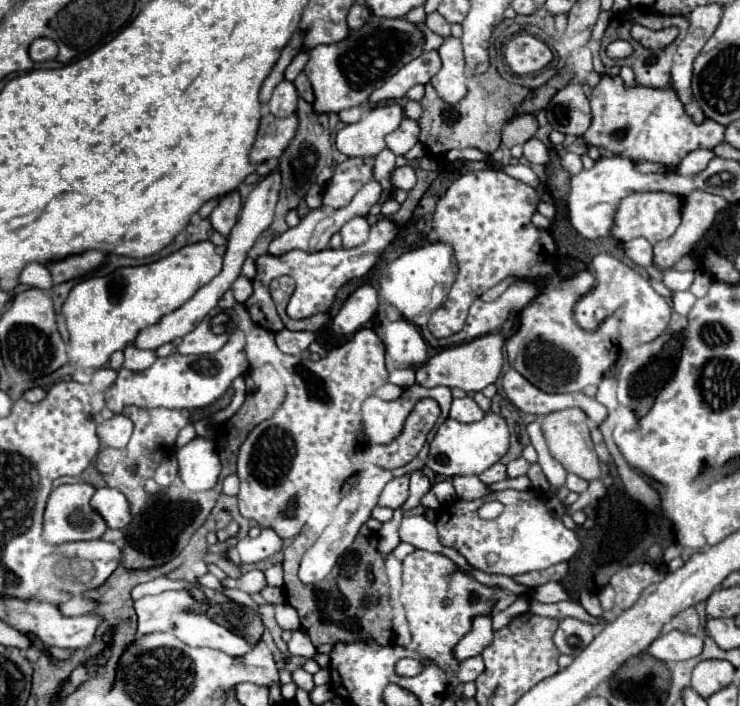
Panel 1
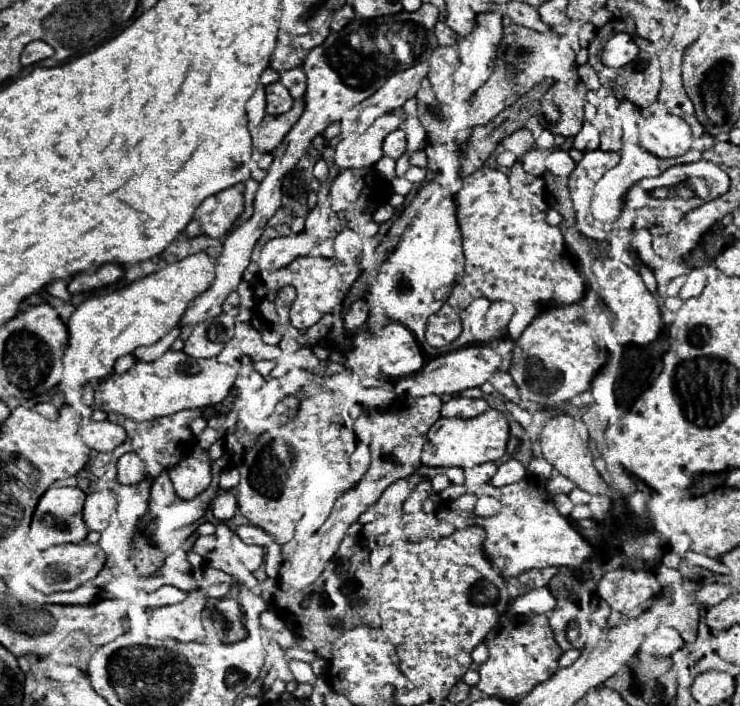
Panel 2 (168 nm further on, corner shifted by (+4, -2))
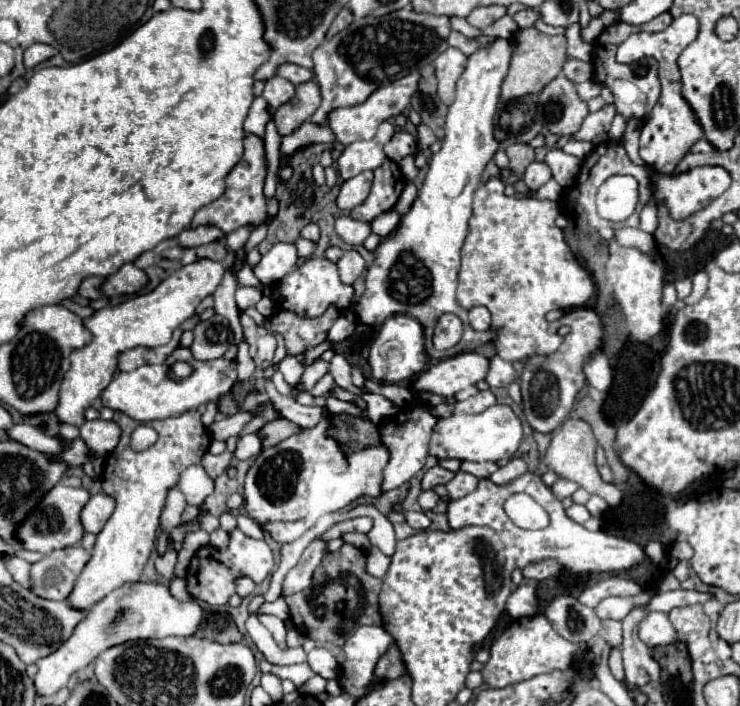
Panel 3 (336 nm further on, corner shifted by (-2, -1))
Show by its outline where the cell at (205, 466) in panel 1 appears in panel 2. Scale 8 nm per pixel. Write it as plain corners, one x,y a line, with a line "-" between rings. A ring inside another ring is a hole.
185,455
169,469
175,493
181,499
193,499
211,481
211,463
207,459
197,459
195,455

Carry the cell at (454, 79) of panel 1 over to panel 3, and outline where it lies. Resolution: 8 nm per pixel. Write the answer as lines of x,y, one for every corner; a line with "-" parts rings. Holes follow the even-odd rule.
447,48
435,60
435,74
439,80
439,98
445,104
451,104
455,98
455,82
467,64
467,56
455,48

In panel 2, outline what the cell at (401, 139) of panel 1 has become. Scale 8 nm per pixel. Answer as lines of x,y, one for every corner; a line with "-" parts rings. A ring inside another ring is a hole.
395,129
385,137
383,153
391,159
397,159
405,153
405,131
403,129

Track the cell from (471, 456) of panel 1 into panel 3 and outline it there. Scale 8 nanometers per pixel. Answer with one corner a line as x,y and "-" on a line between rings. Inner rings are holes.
495,404
481,414
453,414
449,418
441,418
433,430
429,442
429,454
437,460
457,458
457,460
471,460
471,462
497,462
509,460
521,442
523,430
521,420
509,406

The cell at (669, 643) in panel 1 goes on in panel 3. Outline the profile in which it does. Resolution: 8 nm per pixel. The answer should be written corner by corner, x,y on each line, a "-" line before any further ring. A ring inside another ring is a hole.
651,612
639,626
639,638
649,646
669,646
677,642
677,630
671,626
667,614
663,612

